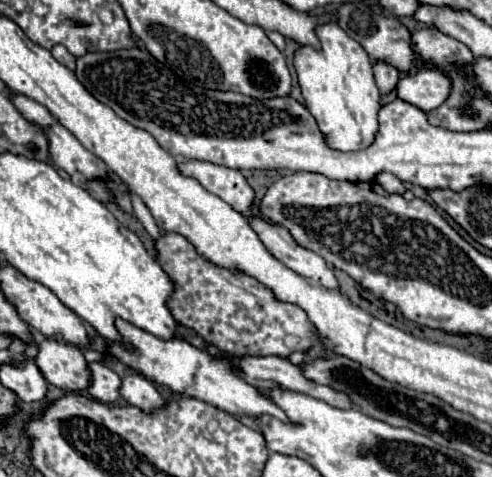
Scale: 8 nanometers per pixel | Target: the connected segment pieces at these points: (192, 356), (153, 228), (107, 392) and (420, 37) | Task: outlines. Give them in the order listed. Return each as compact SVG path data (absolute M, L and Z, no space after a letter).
M116 318L114 322L120 340L118 342L108 342L106 346L106 354L120 360L124 366L140 372L142 376L146 376L148 380L170 388L172 392L178 392L182 396L188 398L196 398L202 400L206 404L212 404L228 414L238 414L238 416L258 416L258 414L270 414L274 418L286 420L286 414L272 404L268 398L258 394L256 386L246 384L238 372L230 370L230 362L224 358L212 358L210 354L206 354L204 350L172 338L172 340L162 340L156 338L136 326L132 326L130 322L124 322L122 318Z
M128 190L129 195L131 197L132 207L133 207L133 215L141 222L144 226L145 230L149 232L148 234L153 239L158 239L162 231L156 225L152 214L150 213L149 209L143 203L141 198Z
M90 362L90 384L88 384L88 394L100 402L116 402L120 400L118 388L120 388L120 376L112 372L108 366L100 362Z
M432 26L420 28L412 34L414 50L432 64L446 66L446 64L462 64L472 62L474 54L470 48L456 38L450 38L448 34L442 34L440 30L434 30Z

